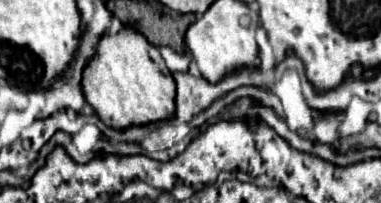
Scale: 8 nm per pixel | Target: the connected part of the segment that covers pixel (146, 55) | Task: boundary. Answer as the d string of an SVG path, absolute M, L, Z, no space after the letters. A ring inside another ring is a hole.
M124 26L116 34L104 34L96 54L84 66L82 92L98 118L112 128L150 124L174 116L176 86L160 52L134 26Z

